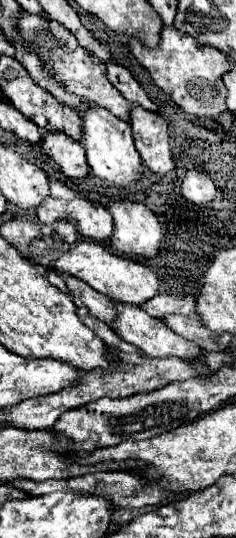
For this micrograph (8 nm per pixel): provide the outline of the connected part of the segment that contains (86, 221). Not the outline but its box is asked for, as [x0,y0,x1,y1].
[35,176,113,242]

